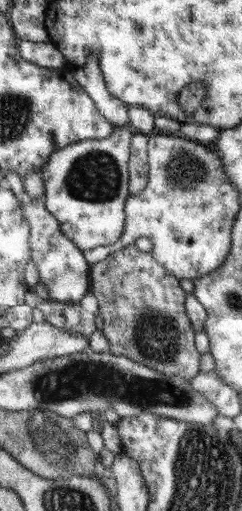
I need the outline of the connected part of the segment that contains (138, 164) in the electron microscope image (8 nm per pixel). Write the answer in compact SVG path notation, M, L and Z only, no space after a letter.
M134 133L129 158L129 197L138 195L149 180L147 135Z

